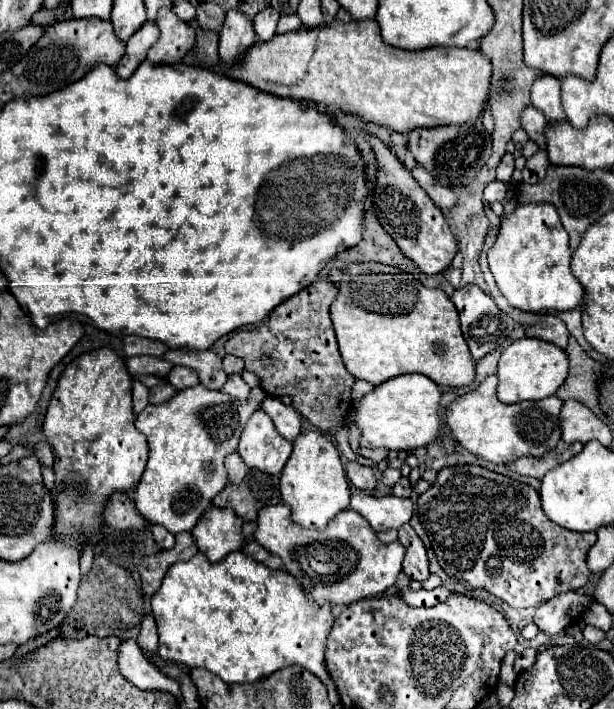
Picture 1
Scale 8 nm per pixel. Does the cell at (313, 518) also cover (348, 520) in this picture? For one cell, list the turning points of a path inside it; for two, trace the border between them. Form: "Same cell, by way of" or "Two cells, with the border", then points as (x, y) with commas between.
Two cells, with the border (283, 503), (286, 503), (291, 508), (291, 519), (296, 524), (310, 530), (319, 531), (324, 531), (330, 520), (333, 520), (340, 512), (350, 507)

